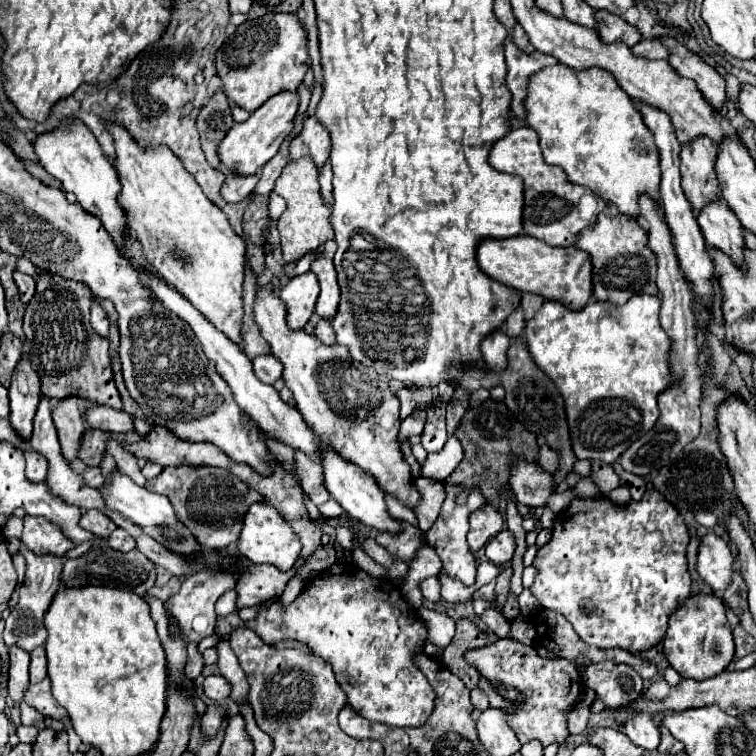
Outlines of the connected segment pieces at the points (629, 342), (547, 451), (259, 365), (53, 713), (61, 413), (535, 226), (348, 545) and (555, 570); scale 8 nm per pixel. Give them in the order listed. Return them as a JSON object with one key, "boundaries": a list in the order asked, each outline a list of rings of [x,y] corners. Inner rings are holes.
{"boundaries":[[[[636,295],[630,303],[614,307],[607,301],[592,301],[582,309],[568,309],[564,303],[546,301],[540,311],[526,321],[524,339],[534,363],[544,371],[564,399],[566,421],[576,459],[598,459],[614,463],[636,439],[654,427],[658,421],[656,399],[672,383],[668,367],[670,339],[658,323],[660,299]]],[[[542,445],[538,449],[538,465],[548,471],[548,473],[554,473],[556,467],[558,467],[558,455],[548,447],[548,445]]],[[[258,355],[256,359],[252,359],[252,365],[254,365],[254,375],[262,383],[272,385],[282,375],[282,363],[278,363],[278,359],[274,359],[272,355]]],[[[44,679],[36,685],[28,685],[28,689],[24,691],[24,701],[34,707],[36,711],[40,711],[44,717],[54,717],[54,719],[60,719],[64,723],[66,729],[72,729],[72,721],[68,717],[68,711],[58,705],[50,693],[50,679]]],[[[76,395],[56,401],[56,405],[52,409],[52,419],[58,429],[62,457],[66,461],[72,461],[78,455],[80,439],[82,439],[82,433],[86,431],[86,423],[82,419]]],[[[520,127],[508,131],[502,139],[498,139],[490,149],[490,165],[502,173],[514,173],[524,179],[524,215],[522,215],[522,231],[532,235],[548,245],[568,247],[574,245],[580,231],[588,227],[588,221],[580,217],[578,201],[586,195],[586,187],[574,185],[562,173],[558,165],[546,165],[538,147],[538,135],[528,127]]],[[[342,525],[336,527],[336,541],[338,541],[344,549],[348,549],[348,551],[352,549],[352,535],[350,535],[350,529],[348,529],[346,525],[344,525],[344,527],[342,527]]],[[[654,489],[646,491],[642,501],[630,501],[626,505],[616,505],[610,499],[602,497],[602,495],[600,497],[578,497],[578,499],[574,499],[568,505],[568,509],[558,513],[558,517],[554,521],[554,527],[552,527],[550,541],[544,547],[538,549],[536,559],[534,559],[534,565],[538,567],[538,575],[536,575],[536,581],[532,583],[530,591],[532,591],[532,595],[536,597],[536,601],[542,607],[550,607],[550,609],[562,613],[572,623],[574,631],[578,633],[578,637],[586,645],[594,645],[594,647],[600,647],[600,649],[620,647],[620,649],[626,649],[630,653],[640,653],[640,651],[646,651],[646,649],[654,647],[658,641],[662,641],[662,637],[666,635],[666,629],[668,629],[668,615],[670,615],[670,611],[674,611],[678,605],[682,605],[684,599],[690,595],[692,577],[688,573],[688,561],[686,561],[686,547],[688,547],[688,543],[690,543],[690,533],[688,533],[688,527],[686,527],[684,519]]]]}

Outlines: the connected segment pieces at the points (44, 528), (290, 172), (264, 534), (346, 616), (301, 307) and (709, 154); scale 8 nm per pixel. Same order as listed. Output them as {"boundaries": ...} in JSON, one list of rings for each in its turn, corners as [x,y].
{"boundaries":[[[[30,515],[24,517],[22,543],[34,553],[54,555],[64,555],[68,549],[74,547],[74,543],[68,543],[68,539],[62,535],[62,531],[58,531],[58,527],[52,527],[52,523],[46,523],[46,519]]],[[[298,159],[290,161],[282,175],[278,177],[274,191],[286,199],[286,211],[278,219],[278,233],[280,233],[280,249],[282,259],[292,265],[302,259],[306,253],[318,249],[326,241],[334,239],[334,231],[330,225],[330,205],[326,205],[320,197],[318,185],[318,169],[314,167],[312,159]]],[[[260,501],[254,503],[246,517],[244,517],[244,527],[238,539],[238,553],[246,555],[246,559],[250,563],[270,563],[276,565],[282,571],[288,571],[298,555],[302,551],[302,543],[298,539],[298,535],[292,531],[290,523],[286,523],[286,519],[278,513],[278,509],[270,503],[270,501]]],[[[336,563],[326,573],[308,583],[288,609],[282,609],[278,599],[266,601],[260,609],[260,615],[252,621],[246,621],[246,627],[256,631],[256,635],[260,635],[270,645],[282,639],[306,643],[316,655],[332,665],[340,687],[348,695],[348,703],[368,721],[378,721],[392,727],[418,727],[426,723],[434,709],[436,693],[424,673],[412,663],[414,653],[422,653],[426,627],[418,621],[416,611],[406,603],[400,587],[388,577],[370,577],[354,565]]],[[[312,271],[288,279],[288,283],[282,287],[280,299],[288,307],[286,321],[292,329],[302,329],[308,323],[308,319],[314,313],[318,293],[320,293],[318,279]]],[[[706,135],[684,143],[680,151],[682,189],[694,211],[700,211],[710,199],[718,199],[718,181],[714,171],[716,145]]]]}

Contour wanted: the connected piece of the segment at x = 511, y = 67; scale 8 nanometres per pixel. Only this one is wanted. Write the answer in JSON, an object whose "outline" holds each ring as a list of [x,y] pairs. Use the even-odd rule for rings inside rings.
{"outline":[[[508,37],[506,43],[506,65],[508,65],[508,75],[506,75],[506,85],[512,93],[512,111],[518,119],[522,119],[522,99],[526,95],[526,79],[532,75],[532,71],[540,71],[542,67],[555,65],[558,63],[550,55],[542,55],[540,51],[534,51],[532,55],[526,55],[520,51],[512,39]]]}

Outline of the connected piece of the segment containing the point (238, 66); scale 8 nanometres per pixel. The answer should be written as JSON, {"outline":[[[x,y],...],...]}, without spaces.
{"outline":[[[268,13],[244,21],[216,53],[216,69],[230,101],[246,111],[256,111],[266,99],[282,91],[296,93],[308,71],[308,35],[292,13]]]}

